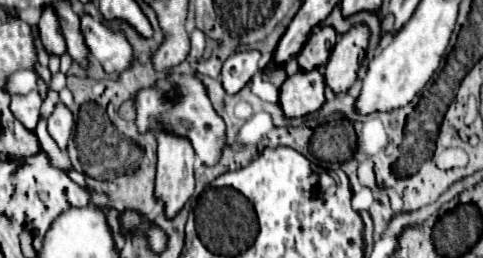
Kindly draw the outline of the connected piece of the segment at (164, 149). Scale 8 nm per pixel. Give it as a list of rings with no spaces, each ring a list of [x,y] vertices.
[[[158,133],[158,173],[154,197],[172,219],[194,193],[194,149],[188,139]]]

